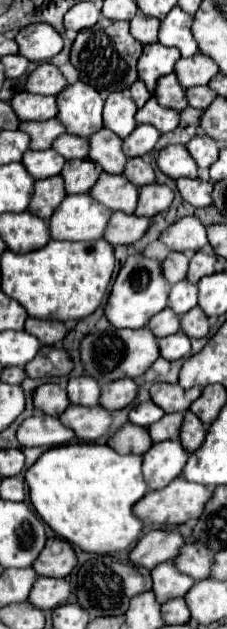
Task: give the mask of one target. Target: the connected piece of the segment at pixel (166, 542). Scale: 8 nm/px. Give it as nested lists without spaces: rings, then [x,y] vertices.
[[[175,528],[151,530],[137,542],[129,558],[137,566],[145,566],[153,570],[161,562],[175,560],[183,544],[185,544],[185,538]]]

